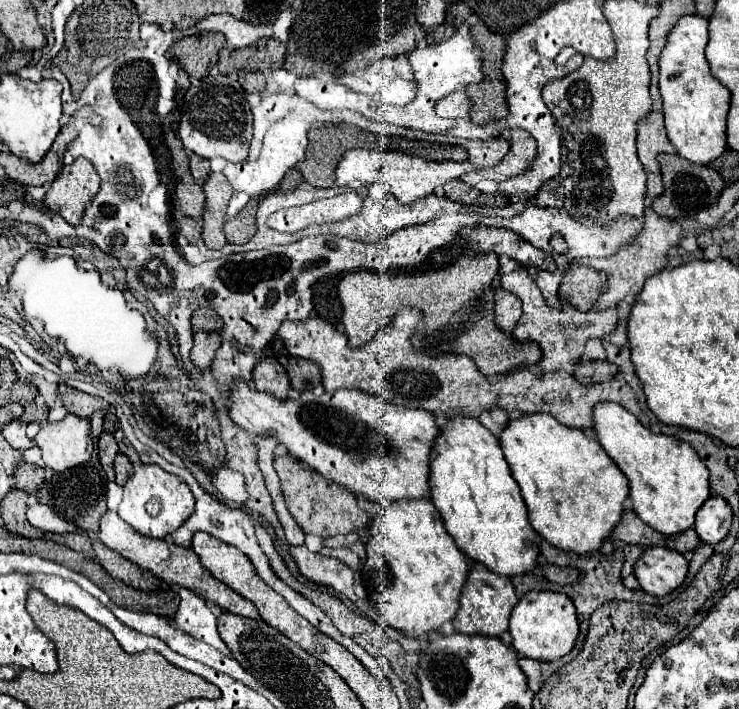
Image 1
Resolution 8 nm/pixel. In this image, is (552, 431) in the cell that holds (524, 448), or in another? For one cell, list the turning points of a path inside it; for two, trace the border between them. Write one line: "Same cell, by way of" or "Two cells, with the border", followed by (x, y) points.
Same cell, by way of (541, 447)

